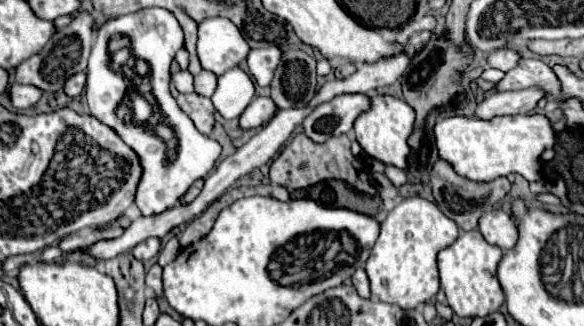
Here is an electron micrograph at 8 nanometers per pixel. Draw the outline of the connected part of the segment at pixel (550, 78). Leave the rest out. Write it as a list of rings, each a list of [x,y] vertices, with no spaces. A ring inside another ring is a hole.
[[[520,59],[520,63],[504,75],[504,79],[496,85],[494,91],[512,91],[528,87],[542,87],[550,99],[556,99],[560,95],[558,77],[540,59]]]

